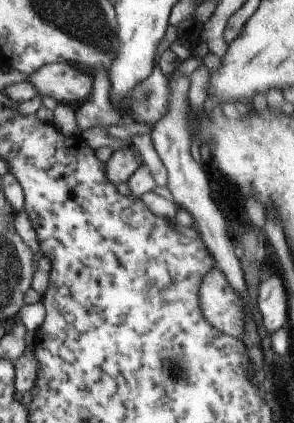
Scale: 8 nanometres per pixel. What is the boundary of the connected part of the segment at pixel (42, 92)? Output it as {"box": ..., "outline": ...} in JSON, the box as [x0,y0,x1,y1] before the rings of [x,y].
{"box":[25,62,94,105],"outline":[[[60,62],[41,66],[28,75],[25,82],[31,87],[35,86],[37,94],[42,98],[51,97],[58,103],[69,105],[73,102],[86,102],[92,96],[93,79],[94,74]]]}

